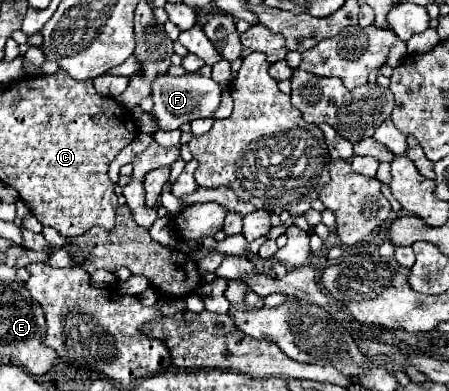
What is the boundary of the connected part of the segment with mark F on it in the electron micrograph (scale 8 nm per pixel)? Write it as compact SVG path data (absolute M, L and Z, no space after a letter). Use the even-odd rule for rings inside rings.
M161 74L153 80L151 98L155 104L151 114L157 120L157 130L169 132L169 130L183 126L185 122L193 122L197 118L213 116L217 106L219 106L219 100L221 100L221 88L211 78L205 78L199 74L185 74L179 78L173 78L169 74Z

